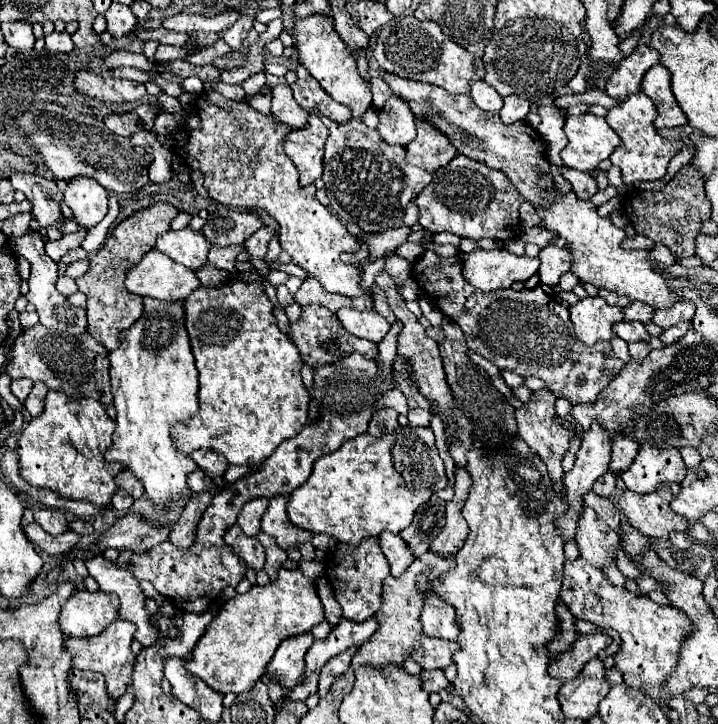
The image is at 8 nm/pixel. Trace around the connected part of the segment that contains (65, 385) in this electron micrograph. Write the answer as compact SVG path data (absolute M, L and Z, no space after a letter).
M42 324L22 330L22 334L14 342L12 354L4 368L12 380L30 378L32 382L44 382L50 390L58 390L68 396L92 398L102 404L112 402L108 357L100 356L100 354L84 348L84 344L76 336L72 342L72 336L68 332L50 330Z

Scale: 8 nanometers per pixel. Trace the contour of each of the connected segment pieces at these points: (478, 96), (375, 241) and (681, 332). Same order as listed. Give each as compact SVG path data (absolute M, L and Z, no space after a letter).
M482 80L474 82L470 88L472 88L470 96L478 108L488 110L488 112L498 112L502 108L502 96L494 88L484 84Z
M408 226L400 228L388 228L384 232L368 232L362 236L364 244L368 246L368 260L382 260L386 252L392 252L398 244L404 244L410 234Z
M684 322L684 324L678 324L678 326L672 326L672 328L668 328L662 336L660 336L660 340L664 342L664 344L672 344L672 342L678 342L678 340L682 340L684 336L686 336L686 332L688 330L692 330L692 324L690 322Z

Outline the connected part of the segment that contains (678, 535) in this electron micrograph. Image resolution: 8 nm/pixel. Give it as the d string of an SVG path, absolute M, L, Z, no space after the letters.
M672 532L670 540L672 540L672 544L674 544L676 548L680 548L680 550L690 550L690 548L694 546L694 538L692 538L688 532Z

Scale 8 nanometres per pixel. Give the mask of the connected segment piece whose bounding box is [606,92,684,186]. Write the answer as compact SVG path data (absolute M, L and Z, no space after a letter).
M642 92L628 96L628 100L620 102L606 116L606 122L622 138L622 145L610 154L610 160L614 166L622 170L622 180L626 186L632 186L636 180L662 180L666 176L670 160L684 148L680 140L662 138L654 128L654 120L656 120L654 102Z

